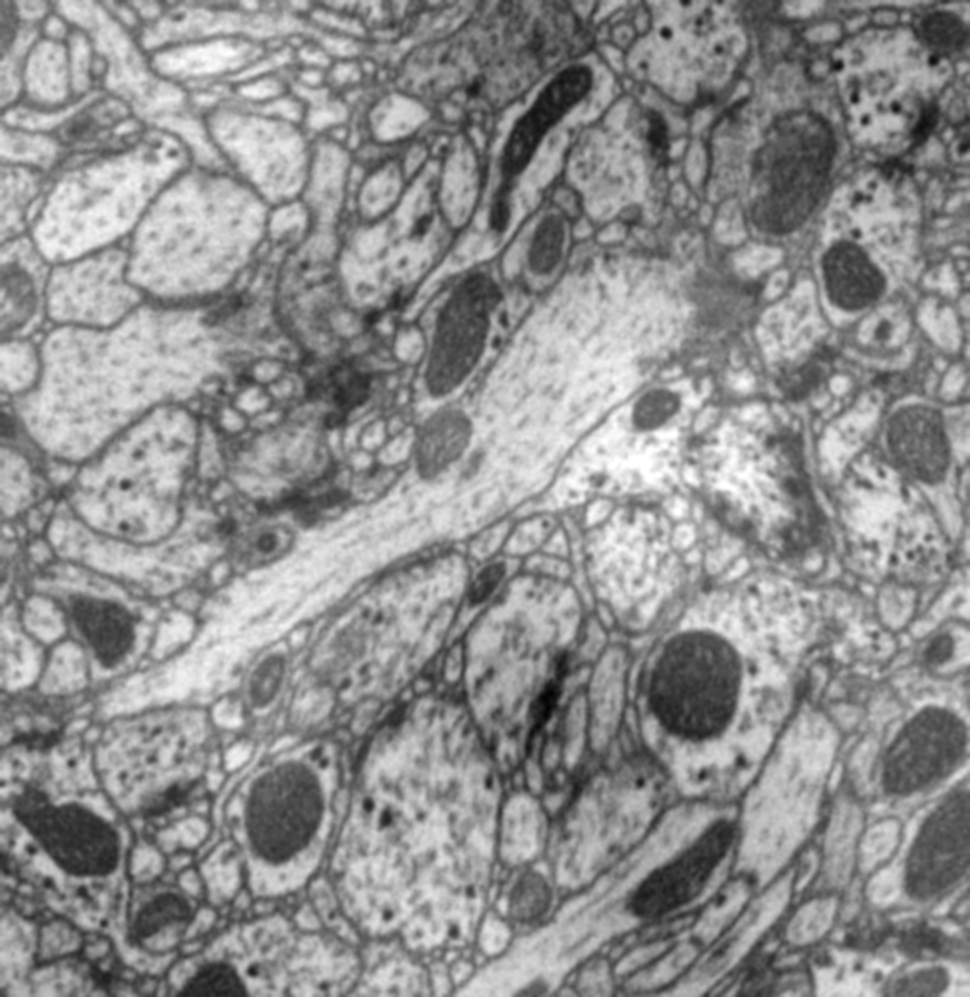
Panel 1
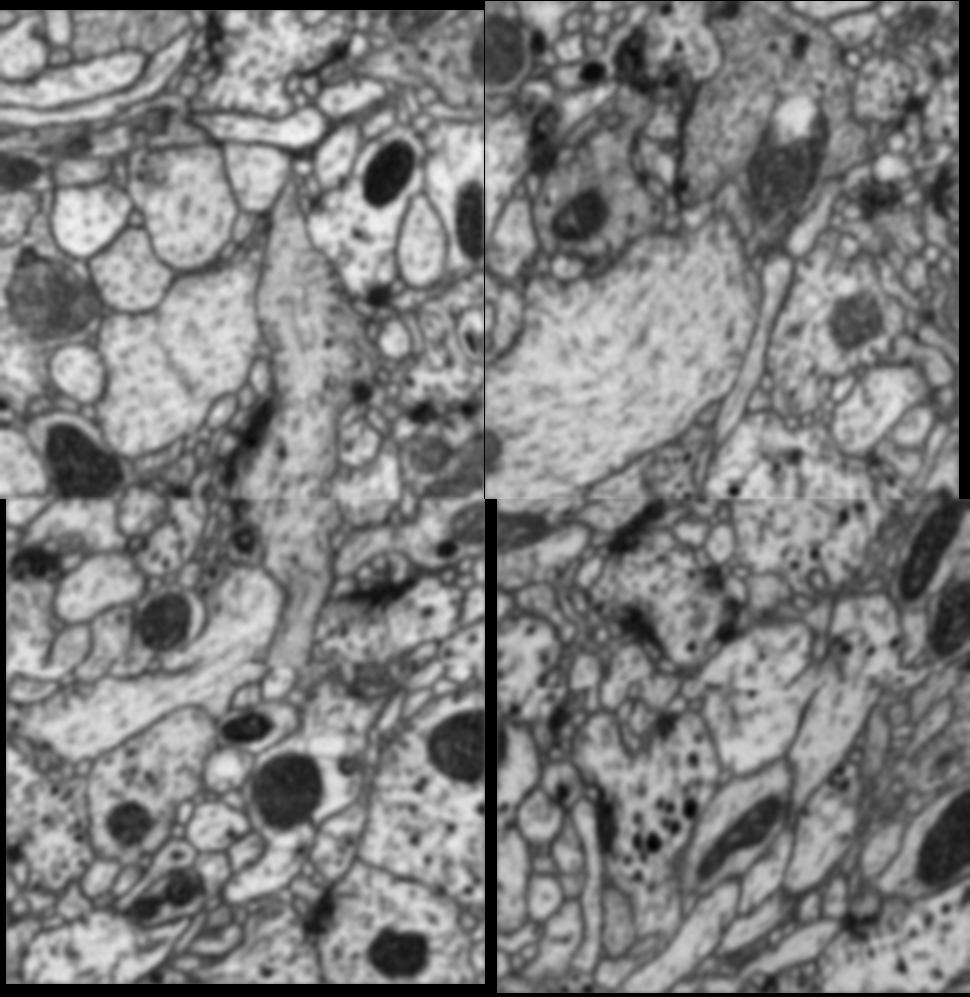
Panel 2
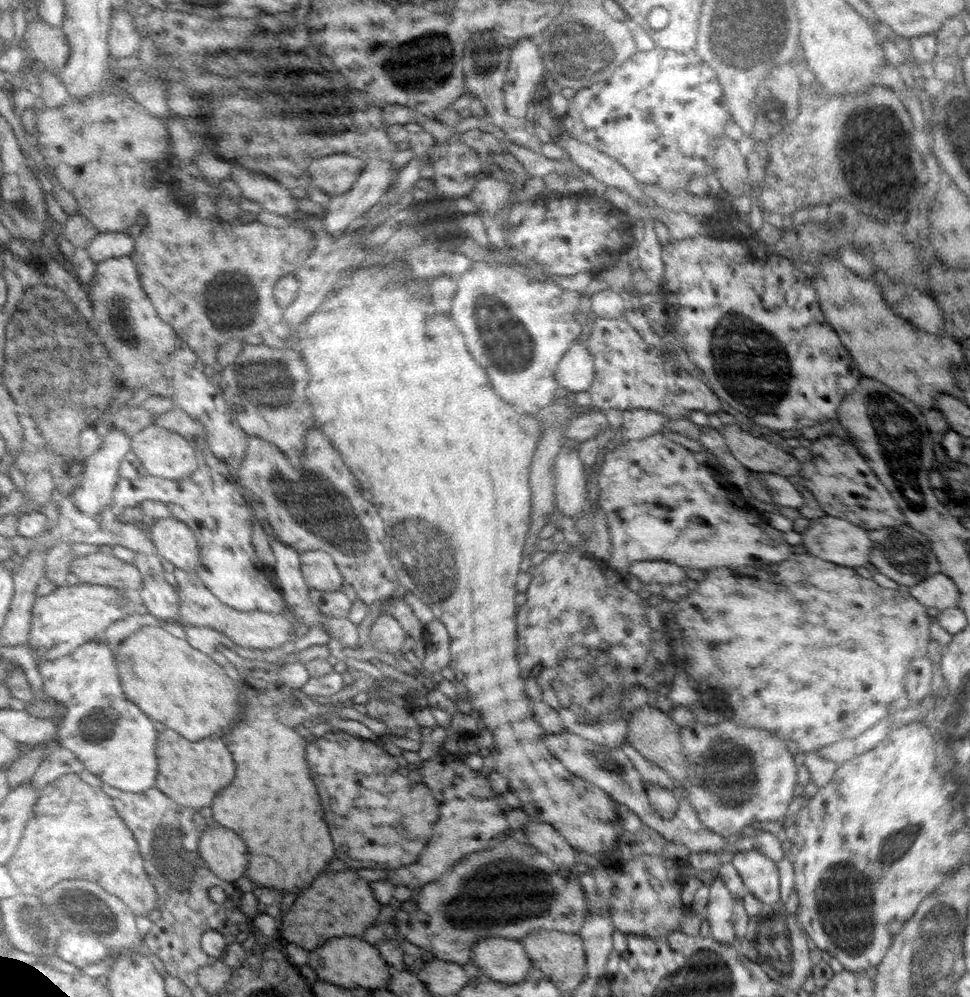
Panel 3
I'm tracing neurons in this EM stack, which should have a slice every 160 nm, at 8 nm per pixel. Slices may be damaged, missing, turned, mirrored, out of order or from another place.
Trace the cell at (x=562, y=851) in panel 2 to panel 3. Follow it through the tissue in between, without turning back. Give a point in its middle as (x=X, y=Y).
(x=904, y=557)

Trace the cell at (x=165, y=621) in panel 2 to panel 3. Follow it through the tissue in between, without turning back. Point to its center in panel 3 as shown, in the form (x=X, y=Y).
(x=542, y=836)

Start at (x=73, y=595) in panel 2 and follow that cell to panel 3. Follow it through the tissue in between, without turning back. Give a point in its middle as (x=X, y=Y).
(x=504, y=960)

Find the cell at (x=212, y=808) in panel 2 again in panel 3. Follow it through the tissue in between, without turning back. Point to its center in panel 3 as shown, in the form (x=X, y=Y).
(x=720, y=910)

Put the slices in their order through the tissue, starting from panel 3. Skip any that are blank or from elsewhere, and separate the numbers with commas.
3, 1, 2

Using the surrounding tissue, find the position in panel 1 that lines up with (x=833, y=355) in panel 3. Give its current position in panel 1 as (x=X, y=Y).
(x=741, y=787)

